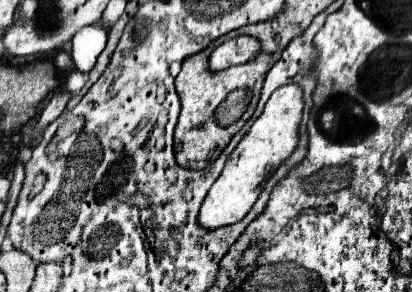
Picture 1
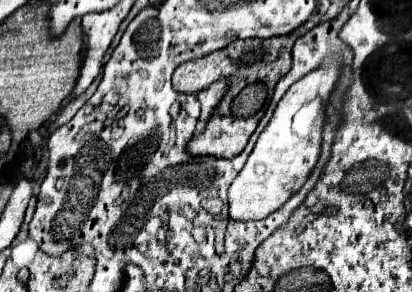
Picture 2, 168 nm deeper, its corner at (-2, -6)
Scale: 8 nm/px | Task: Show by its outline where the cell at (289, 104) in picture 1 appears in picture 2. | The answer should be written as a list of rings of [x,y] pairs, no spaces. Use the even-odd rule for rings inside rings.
[[[331,58],[321,70],[313,70],[295,82],[285,96],[279,100],[273,118],[267,128],[259,134],[259,140],[249,154],[243,170],[237,174],[229,186],[229,218],[237,222],[261,220],[275,212],[295,190],[299,190],[305,178],[311,174],[319,148],[321,148],[321,126],[323,126],[323,106],[339,76],[339,62]]]

